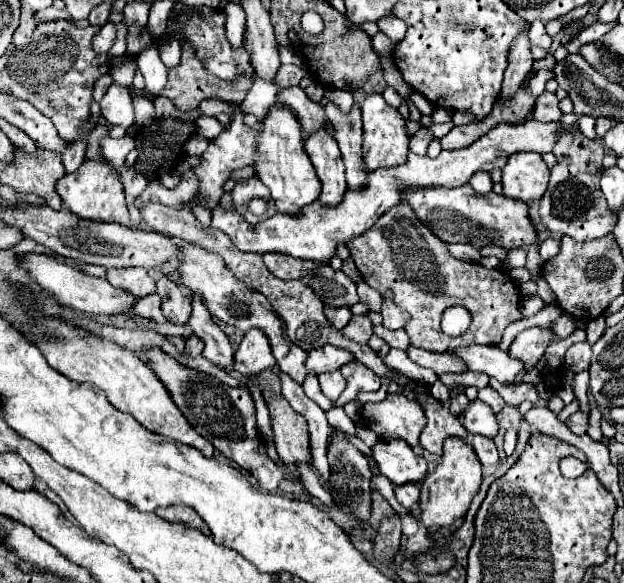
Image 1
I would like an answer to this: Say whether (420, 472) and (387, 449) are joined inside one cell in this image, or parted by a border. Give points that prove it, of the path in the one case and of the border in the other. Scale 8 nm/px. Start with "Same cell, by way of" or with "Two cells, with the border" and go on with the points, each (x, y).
Same cell, by way of (412, 464), (396, 450)

